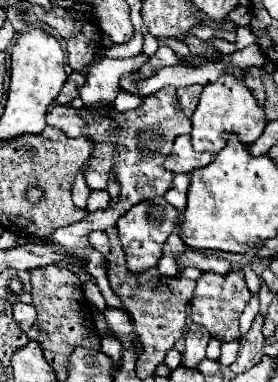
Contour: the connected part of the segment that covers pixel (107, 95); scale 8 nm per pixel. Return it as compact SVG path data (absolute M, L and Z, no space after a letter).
M143 52L133 58L121 58L121 60L113 60L113 58L103 56L99 62L95 62L89 68L87 82L79 90L79 98L83 100L83 104L89 104L89 106L93 106L95 102L113 104L113 100L119 92L119 88L117 88L119 78L123 74L129 74L131 70L137 70L147 60L149 60L149 56L145 56Z

